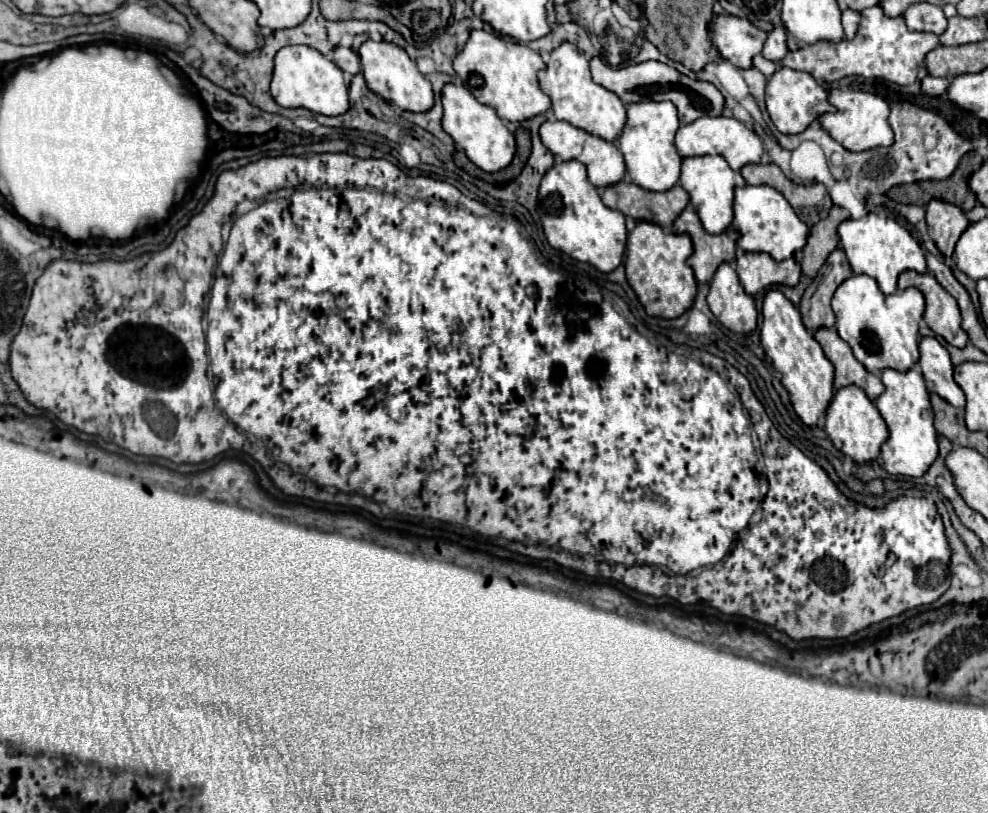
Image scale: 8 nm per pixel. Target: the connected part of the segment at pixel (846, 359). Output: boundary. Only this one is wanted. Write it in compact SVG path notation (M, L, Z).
M818 329L814 333L814 339L820 343L826 359L836 369L834 389L856 385L868 395L870 401L878 399L878 395L884 391L880 377L874 373L868 373L864 365L860 365L856 357L852 357L852 351L848 349L848 345L844 345L844 341L840 341L836 329Z

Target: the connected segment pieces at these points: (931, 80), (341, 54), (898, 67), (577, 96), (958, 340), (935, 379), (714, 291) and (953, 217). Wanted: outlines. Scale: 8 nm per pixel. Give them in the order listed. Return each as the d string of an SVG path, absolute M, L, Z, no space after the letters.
M926 75L926 77L920 81L920 91L926 93L926 95L932 95L932 97L944 95L946 89L948 89L948 79L940 79L940 77Z
M336 47L334 49L334 63L350 75L356 75L360 71L360 57L356 51L352 51L348 47Z
M870 7L860 13L860 25L856 31L856 37L852 41L840 41L840 43L816 43L806 45L800 51L788 53L784 61L778 65L764 59L762 55L756 55L752 59L752 65L762 71L766 77L772 77L776 67L790 67L796 71L806 71L816 77L816 81L838 81L848 75L862 75L862 77L882 77L896 85L910 85L916 81L918 65L924 61L928 51L938 47L938 35L934 33L916 33L908 31L902 17L890 19L884 17L880 7Z
M564 43L550 53L548 67L538 73L540 89L552 99L552 111L558 121L566 121L578 129L584 129L604 141L616 141L620 137L620 129L624 129L624 121L628 119L624 109L626 105L612 91L596 85L590 77L588 59L584 53L576 49L572 43Z
M904 271L898 277L898 289L908 289L908 287L916 287L918 291L922 291L922 295L926 297L926 311L924 311L924 321L926 325L940 337L946 339L946 343L954 345L954 347L964 347L968 343L968 335L962 329L962 319L960 319L960 311L958 311L958 303L956 299L944 291L944 287L936 281L934 275L920 275L916 271Z
M922 337L920 341L920 361L918 361L926 387L932 393L938 393L952 407L964 409L966 397L964 391L952 379L954 365L950 361L950 353L942 347L934 337Z
M730 263L720 265L710 281L708 305L714 317L734 333L750 335L756 329L754 299L744 293L738 275Z
M932 199L926 205L926 223L932 241L936 243L944 257L950 257L954 253L956 241L970 225L960 207L940 199Z

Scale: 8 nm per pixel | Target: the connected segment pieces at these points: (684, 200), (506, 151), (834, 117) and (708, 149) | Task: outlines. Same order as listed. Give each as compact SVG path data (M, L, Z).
M620 181L612 187L606 187L602 201L606 207L622 211L636 221L650 221L660 227L670 227L686 209L690 197L682 185L674 185L668 193L648 193L634 183Z
M446 85L442 89L442 105L444 105L444 117L442 117L442 127L444 131L456 141L456 145L468 155L472 163L476 163L480 169L494 173L510 165L514 153L516 153L516 143L514 135L504 127L496 111L488 105L482 105L472 97L472 93L466 87L456 87L456 85Z
M834 88L828 95L830 105L836 107L834 113L824 113L818 117L820 125L830 133L834 141L838 141L848 151L866 151L874 147L890 147L892 145L892 129L888 125L888 103L872 93L851 88Z
M720 115L720 117L702 117L702 119L696 119L690 125L680 127L678 133L676 133L676 149L678 149L680 157L720 155L728 161L728 165L734 171L740 171L744 165L750 165L750 163L760 163L760 157L764 153L762 139L752 129L748 129L740 121L724 117L724 115Z

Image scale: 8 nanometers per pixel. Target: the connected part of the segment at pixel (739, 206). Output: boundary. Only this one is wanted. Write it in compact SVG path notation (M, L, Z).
M746 185L736 189L732 227L740 233L738 247L742 251L768 253L774 261L790 259L796 251L802 251L810 235L808 225L798 219L784 195L768 185Z

